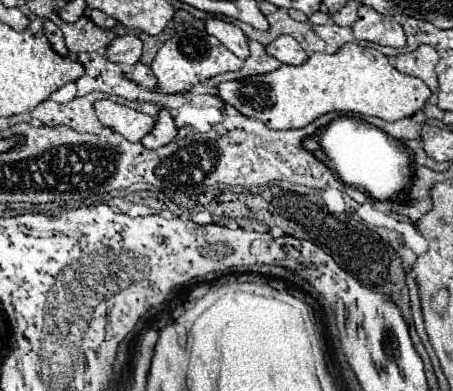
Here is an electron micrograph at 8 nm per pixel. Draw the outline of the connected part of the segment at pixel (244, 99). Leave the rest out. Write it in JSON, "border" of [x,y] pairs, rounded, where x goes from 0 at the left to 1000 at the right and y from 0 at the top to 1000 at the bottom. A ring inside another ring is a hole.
{"border":[[[762,113],[740,138],[700,133],[664,169],[625,164],[607,184],[536,205],[483,210],[479,246],[545,302],[576,307],[598,332],[673,327],[722,286],[784,286],[876,312],[929,281],[951,230],[925,199],[885,189],[854,143],[792,113]]]}

